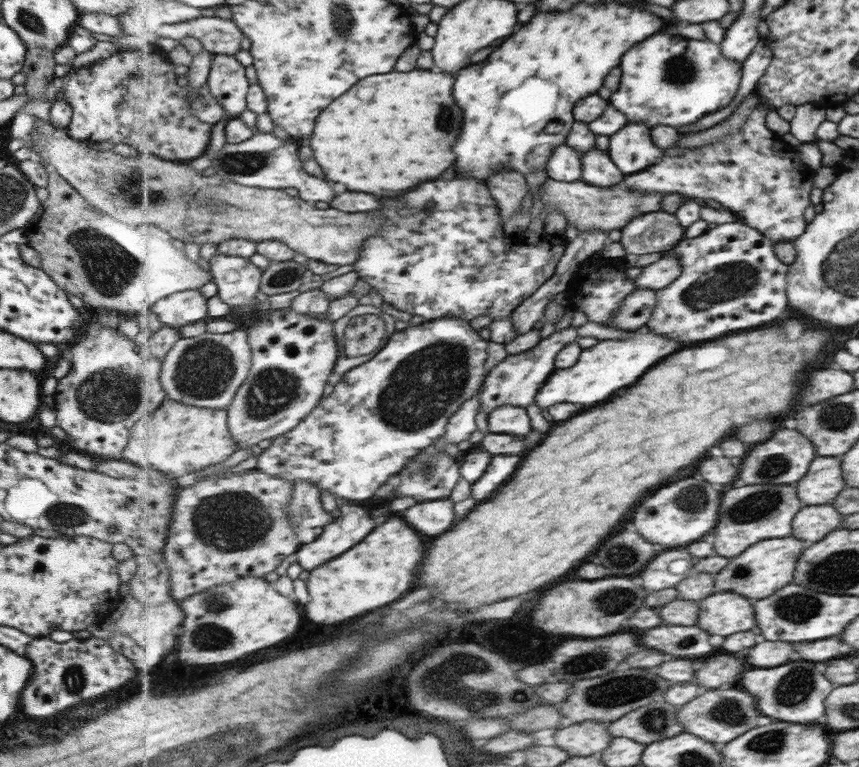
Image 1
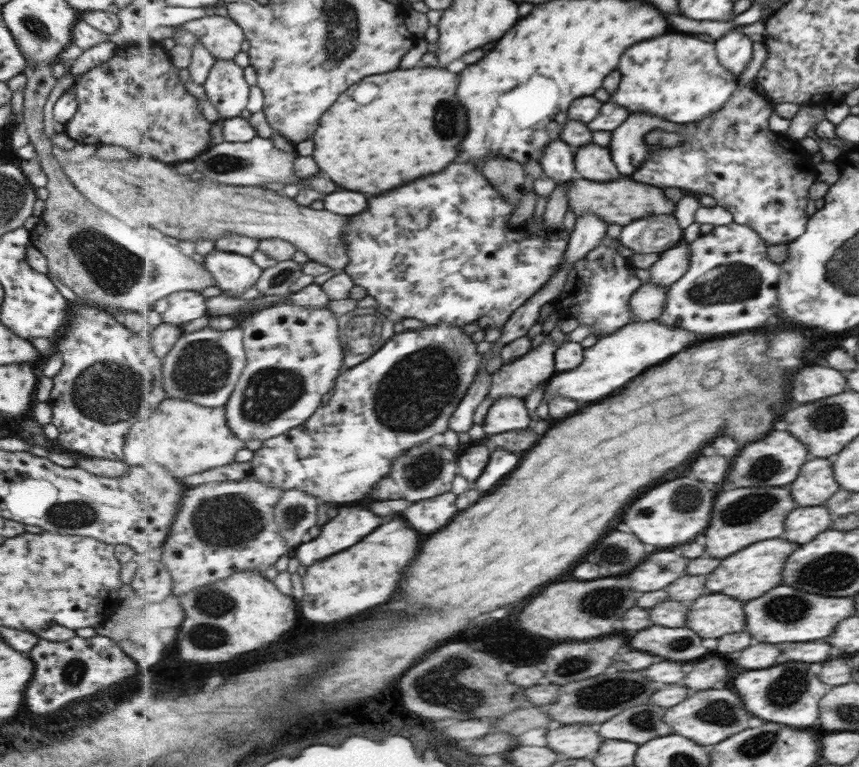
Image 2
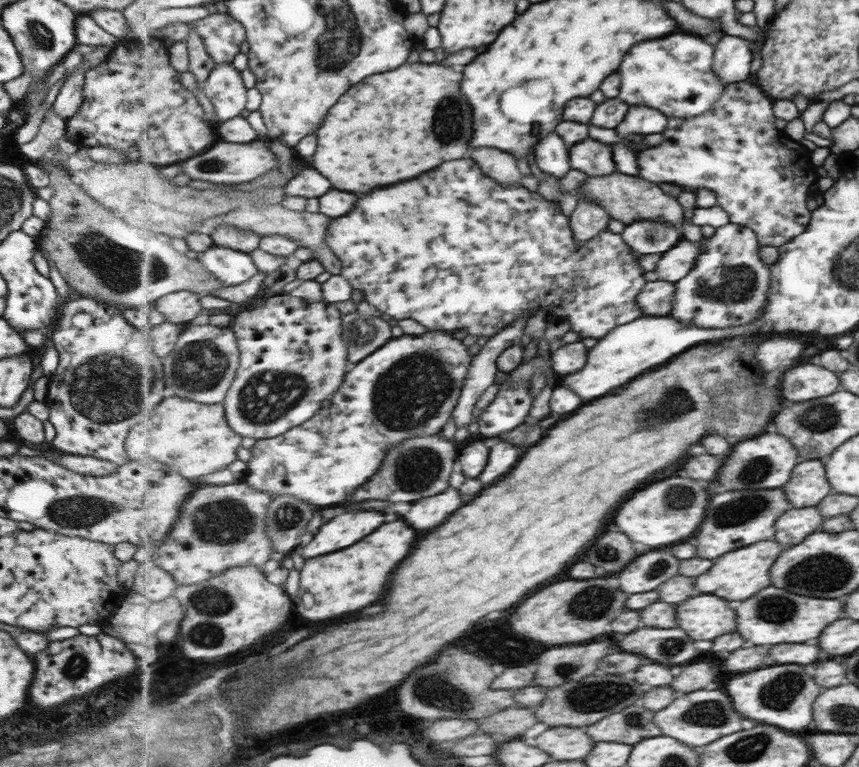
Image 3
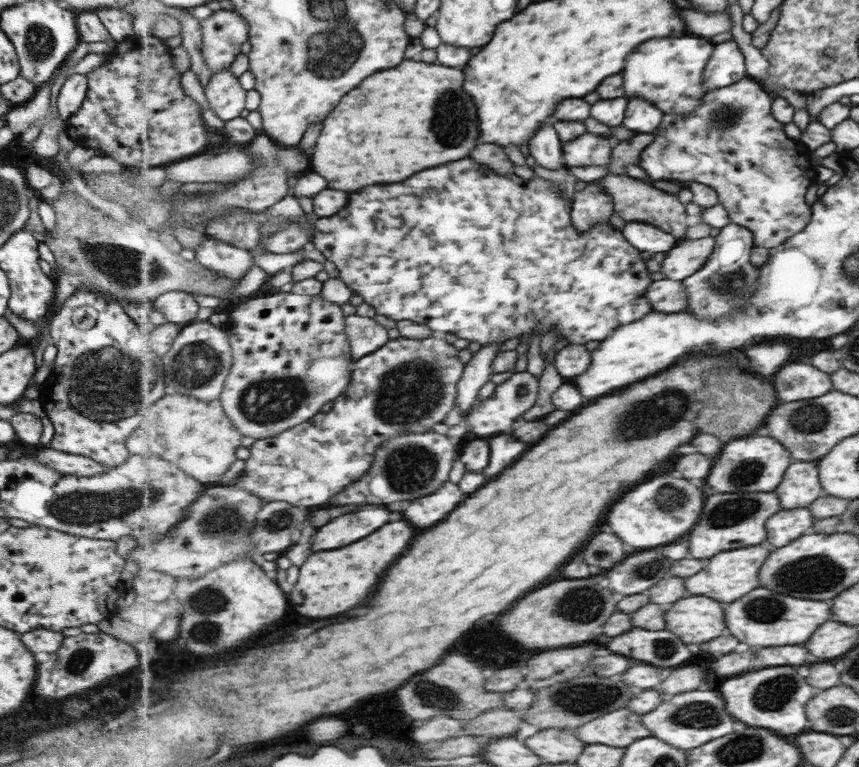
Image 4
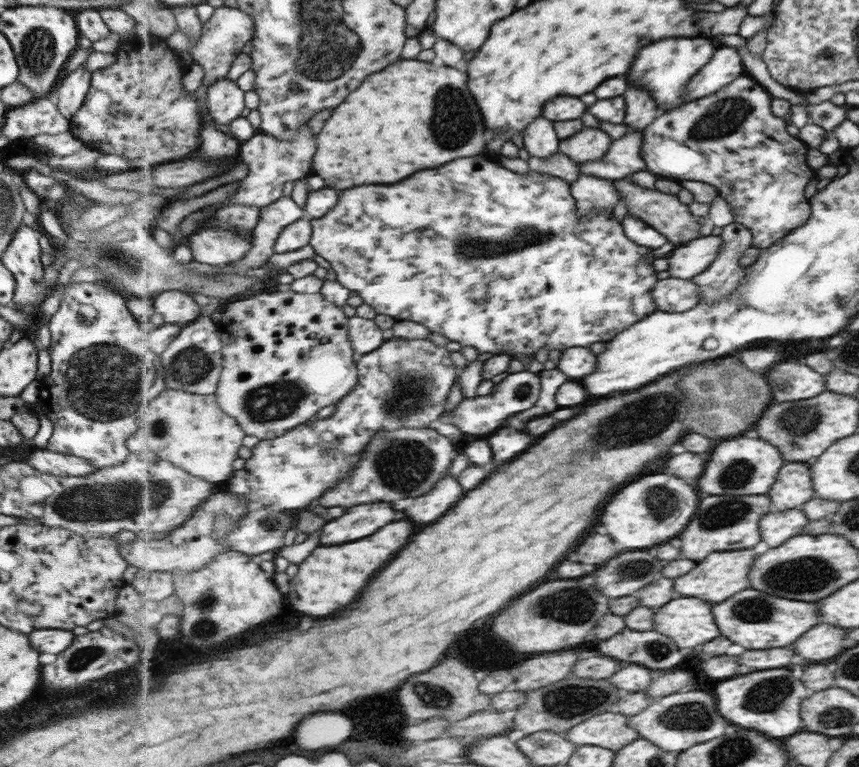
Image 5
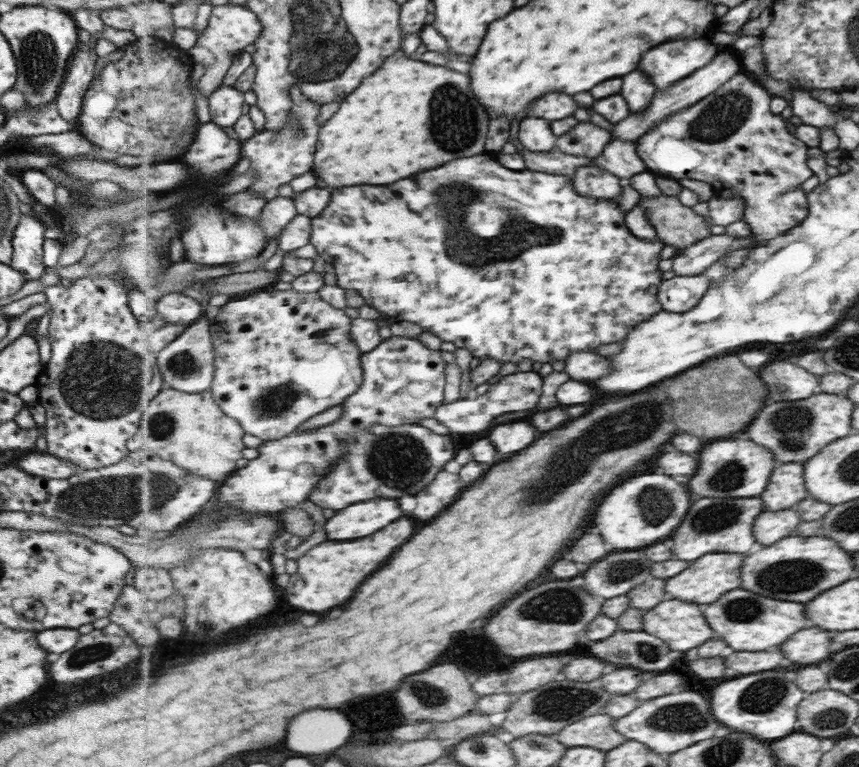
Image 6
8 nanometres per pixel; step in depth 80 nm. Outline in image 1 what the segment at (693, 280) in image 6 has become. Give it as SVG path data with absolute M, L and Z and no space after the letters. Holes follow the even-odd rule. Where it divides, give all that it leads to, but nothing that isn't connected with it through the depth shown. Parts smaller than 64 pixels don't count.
M637 288L626 298L616 316L603 326L625 331L645 328L648 322L652 320L652 314L656 312L660 291Z

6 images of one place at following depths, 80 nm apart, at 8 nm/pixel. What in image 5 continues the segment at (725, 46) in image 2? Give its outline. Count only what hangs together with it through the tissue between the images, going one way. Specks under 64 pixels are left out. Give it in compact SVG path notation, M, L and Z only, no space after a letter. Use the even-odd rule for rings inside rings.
M735 48L717 50L712 61L704 68L705 70L701 69L701 72L697 73L697 78L693 82L689 82L685 90L684 102L709 96L747 72L744 60Z

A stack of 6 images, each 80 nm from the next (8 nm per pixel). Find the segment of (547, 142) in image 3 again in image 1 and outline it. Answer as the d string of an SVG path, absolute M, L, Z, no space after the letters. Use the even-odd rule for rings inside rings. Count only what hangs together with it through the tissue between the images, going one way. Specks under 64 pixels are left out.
M567 143L555 147L546 170L550 179L575 182L583 178L582 152Z

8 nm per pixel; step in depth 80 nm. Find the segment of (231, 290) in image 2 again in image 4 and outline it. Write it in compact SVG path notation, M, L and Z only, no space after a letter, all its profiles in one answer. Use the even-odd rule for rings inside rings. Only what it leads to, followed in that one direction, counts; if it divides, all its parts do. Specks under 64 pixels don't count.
M211 235L196 248L195 260L208 269L231 275L237 280L246 280L249 268L255 264L254 256L245 247L235 247Z

